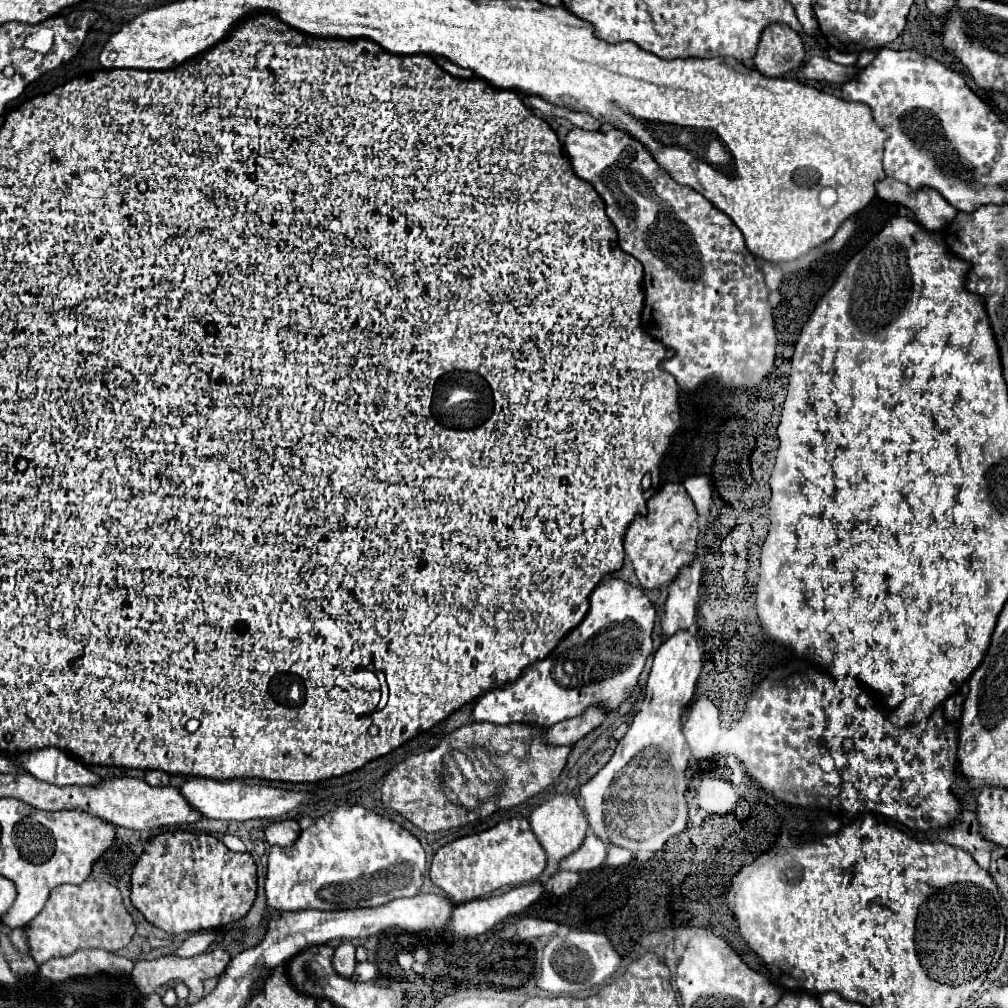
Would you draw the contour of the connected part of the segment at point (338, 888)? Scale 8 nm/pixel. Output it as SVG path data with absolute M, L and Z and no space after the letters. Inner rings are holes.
M341 805L317 819L309 829L301 831L291 849L271 847L265 877L267 909L277 913L295 913L307 909L335 911L351 907L379 907L397 897L417 895L425 881L425 867L427 861L423 845L399 823L361 805Z

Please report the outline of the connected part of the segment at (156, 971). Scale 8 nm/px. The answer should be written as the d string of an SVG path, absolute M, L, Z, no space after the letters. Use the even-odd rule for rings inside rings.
M223 949L199 953L193 957L165 955L153 961L137 961L131 979L143 995L153 993L157 987L168 984L169 981L183 981L191 987L193 983L219 977L225 971L229 959L231 955Z

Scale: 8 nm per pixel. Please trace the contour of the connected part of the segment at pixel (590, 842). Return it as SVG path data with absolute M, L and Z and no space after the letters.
M589 831L585 841L581 843L581 847L577 851L573 851L571 857L561 859L561 865L557 867L555 873L559 873L559 871L593 871L603 863L605 851L607 851L605 843L601 843L599 837L595 837Z

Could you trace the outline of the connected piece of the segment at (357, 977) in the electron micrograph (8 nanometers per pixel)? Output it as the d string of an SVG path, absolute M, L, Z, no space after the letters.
M363 961L363 963L357 963L355 973L353 973L353 981L373 981L375 975L377 975L375 965L369 961Z

